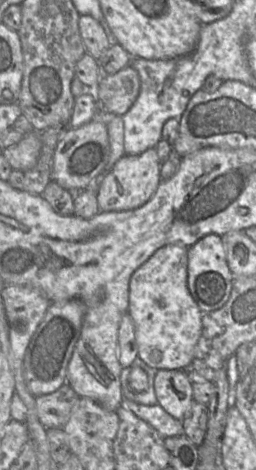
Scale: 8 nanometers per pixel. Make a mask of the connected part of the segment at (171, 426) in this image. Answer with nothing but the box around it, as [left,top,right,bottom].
[120,396,184,437]

